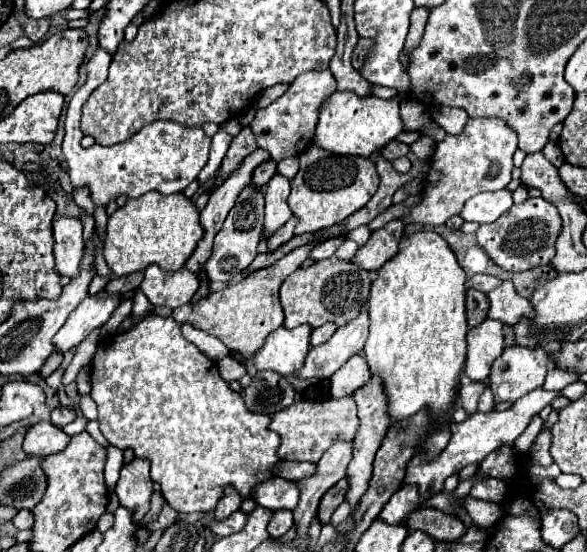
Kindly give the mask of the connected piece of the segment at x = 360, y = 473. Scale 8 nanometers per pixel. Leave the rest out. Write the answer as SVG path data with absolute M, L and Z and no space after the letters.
M377 376L371 378L369 384L361 386L355 394L353 394L355 402L357 402L357 408L359 408L359 430L355 434L355 448L353 448L353 460L349 462L349 468L347 468L347 478L349 478L349 492L347 492L347 502L351 504L351 508L357 506L359 498L365 494L367 490L367 484L369 484L369 478L371 478L371 470L373 470L373 458L375 458L375 452L377 448L381 446L381 440L389 428L389 418L387 418L387 398L383 394L383 388L381 388L381 382Z

